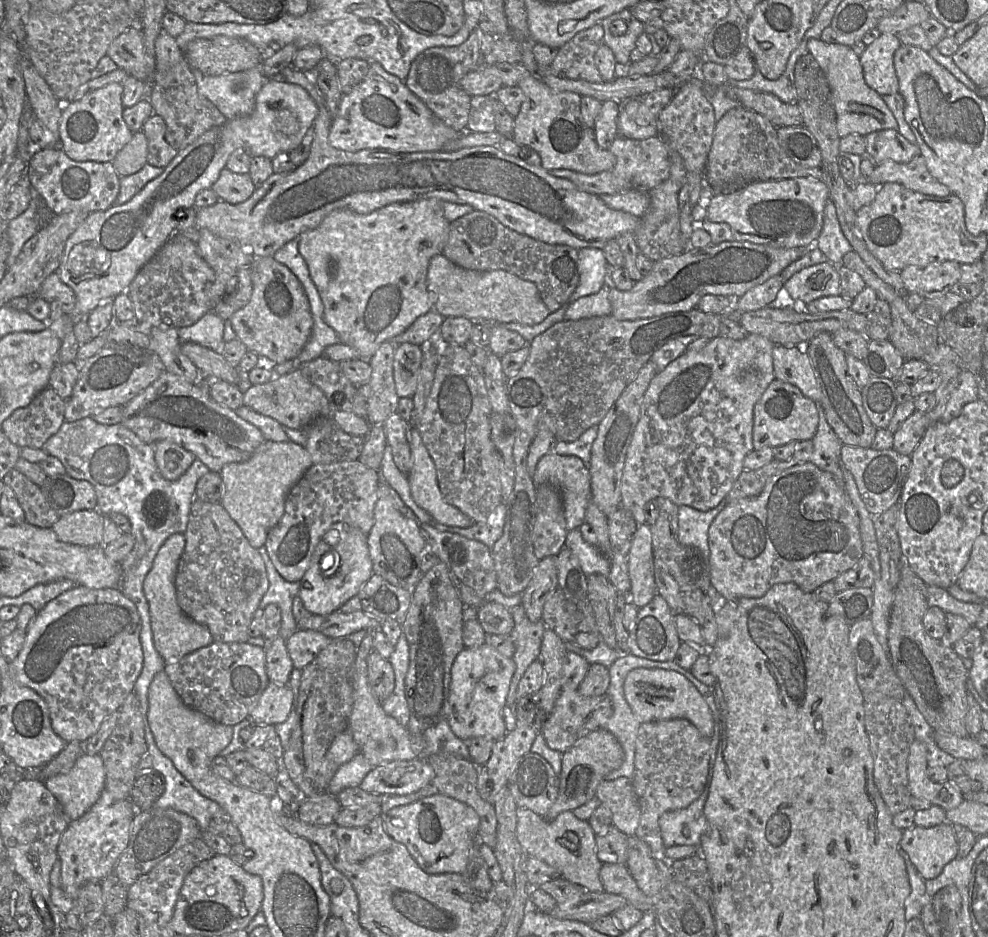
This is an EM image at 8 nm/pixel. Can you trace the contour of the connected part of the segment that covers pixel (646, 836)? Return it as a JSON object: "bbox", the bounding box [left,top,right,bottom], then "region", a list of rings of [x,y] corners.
{"bbox":[631,719,719,856],"region":[[[687,719],[658,720],[640,724],[636,737],[635,770],[631,779],[640,806],[640,822],[635,836],[647,843],[653,856],[664,855],[664,844],[658,823],[660,816],[667,811],[688,807],[708,789],[718,742],[719,734],[714,733],[711,742],[711,738],[704,737]]]}

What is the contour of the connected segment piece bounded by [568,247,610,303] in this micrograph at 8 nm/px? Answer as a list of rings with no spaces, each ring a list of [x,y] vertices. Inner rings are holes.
[[[581,248],[578,250],[580,262],[580,280],[568,303],[581,297],[596,294],[607,281],[610,266],[605,258],[603,249]]]

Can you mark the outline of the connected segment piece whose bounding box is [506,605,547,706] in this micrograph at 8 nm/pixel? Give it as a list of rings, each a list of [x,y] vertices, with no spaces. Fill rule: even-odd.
[[[522,605],[516,606],[511,612],[515,626],[509,635],[515,646],[512,659],[515,662],[516,670],[510,683],[506,706],[516,703],[518,684],[528,666],[539,659],[543,633],[547,628],[542,620],[531,622]]]

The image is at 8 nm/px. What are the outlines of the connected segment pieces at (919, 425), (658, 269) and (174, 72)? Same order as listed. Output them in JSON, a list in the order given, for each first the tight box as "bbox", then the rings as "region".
[{"bbox":[893,410,929,456],"region":[[[916,410],[901,427],[893,433],[893,448],[904,455],[911,456],[922,440],[929,426],[928,413]]]},{"bbox":[609,241,810,320],"region":[[[725,241],[709,244],[706,247],[688,247],[682,254],[660,259],[654,262],[648,274],[635,282],[629,291],[620,291],[614,286],[609,291],[612,306],[611,315],[617,320],[637,320],[650,318],[670,312],[689,311],[696,308],[699,300],[708,294],[727,296],[734,301],[749,290],[768,279],[779,275],[792,262],[801,258],[810,247],[774,248],[765,244],[747,241]]]},{"bbox":[147,28,226,152],"region":[[[164,28],[155,41],[154,86],[147,93],[153,113],[160,116],[167,127],[166,140],[178,152],[194,143],[208,130],[226,123],[225,116],[216,106],[200,95],[192,69],[186,61],[176,39]]]}]

